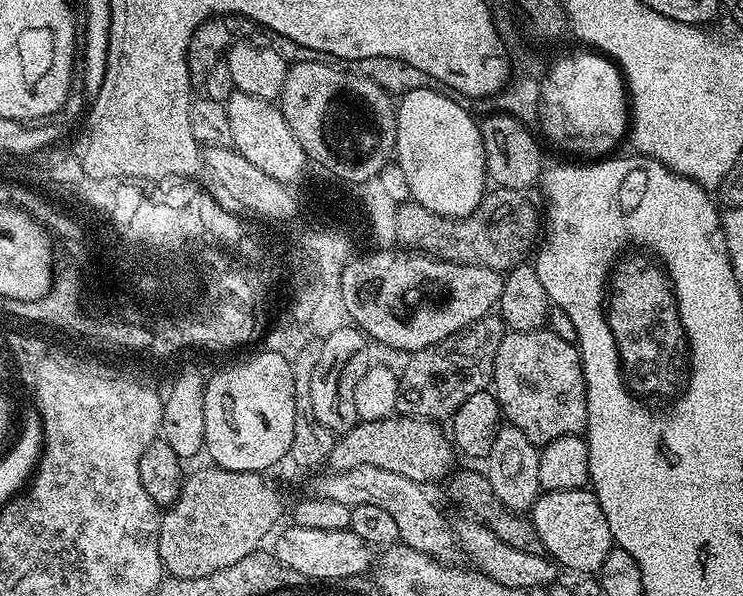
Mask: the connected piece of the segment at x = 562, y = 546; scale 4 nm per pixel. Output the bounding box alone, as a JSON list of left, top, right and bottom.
[530,487,614,574]

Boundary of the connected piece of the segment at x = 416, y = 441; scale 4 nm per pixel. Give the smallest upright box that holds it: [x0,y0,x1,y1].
[327,414,455,485]

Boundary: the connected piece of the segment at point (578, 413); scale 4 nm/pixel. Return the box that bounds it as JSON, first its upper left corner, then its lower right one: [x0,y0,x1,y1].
[491,330,588,446]

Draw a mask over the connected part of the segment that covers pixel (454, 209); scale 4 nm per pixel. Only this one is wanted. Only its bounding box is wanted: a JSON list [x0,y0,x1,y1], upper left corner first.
[395,88,488,218]

